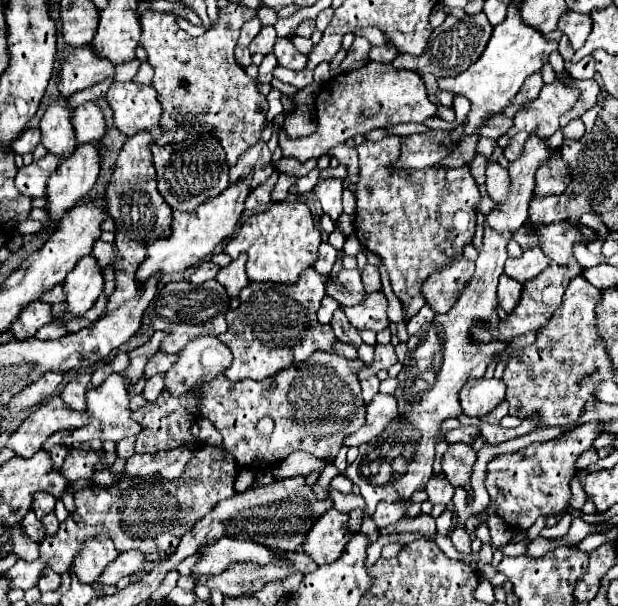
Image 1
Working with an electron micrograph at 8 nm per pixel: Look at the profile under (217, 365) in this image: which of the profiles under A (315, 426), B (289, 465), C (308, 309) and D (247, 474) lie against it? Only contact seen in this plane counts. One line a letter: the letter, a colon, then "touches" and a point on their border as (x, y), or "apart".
A: touches (210, 380)
B: apart
C: touches (229, 350)
D: apart

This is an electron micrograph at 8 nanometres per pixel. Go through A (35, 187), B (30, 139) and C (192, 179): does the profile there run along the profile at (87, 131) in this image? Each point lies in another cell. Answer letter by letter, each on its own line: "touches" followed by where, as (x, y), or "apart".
A: apart
B: apart
C: apart

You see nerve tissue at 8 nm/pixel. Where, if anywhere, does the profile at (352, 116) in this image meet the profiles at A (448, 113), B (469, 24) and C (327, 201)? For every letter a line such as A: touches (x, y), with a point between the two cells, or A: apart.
A: touches (434, 104)
B: touches (413, 72)
C: apart

